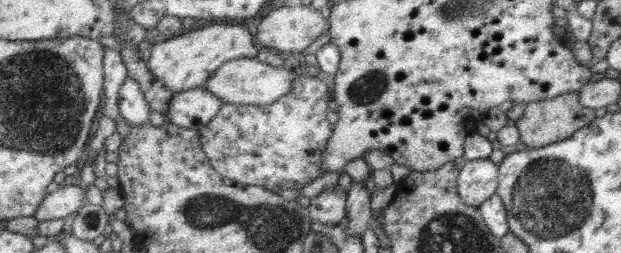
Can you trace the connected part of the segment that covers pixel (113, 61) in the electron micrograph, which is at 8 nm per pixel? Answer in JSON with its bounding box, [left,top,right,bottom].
[104,48,129,122]

